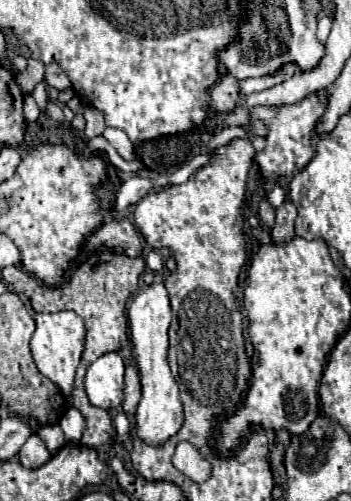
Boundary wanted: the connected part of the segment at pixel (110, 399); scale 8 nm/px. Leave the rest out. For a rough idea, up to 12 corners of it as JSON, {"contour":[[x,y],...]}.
{"contour":[[101,355],[85,375],[89,403],[123,403],[123,359]]}

